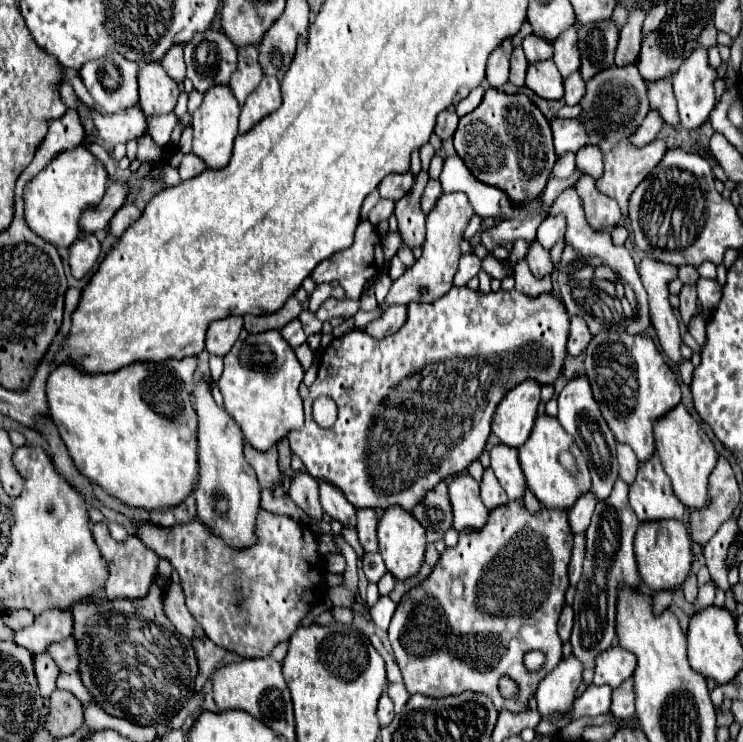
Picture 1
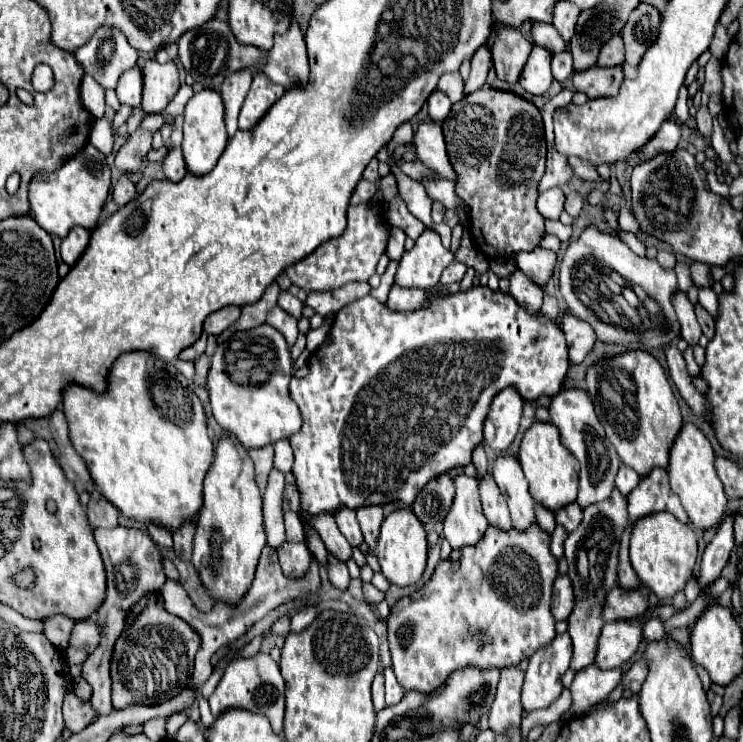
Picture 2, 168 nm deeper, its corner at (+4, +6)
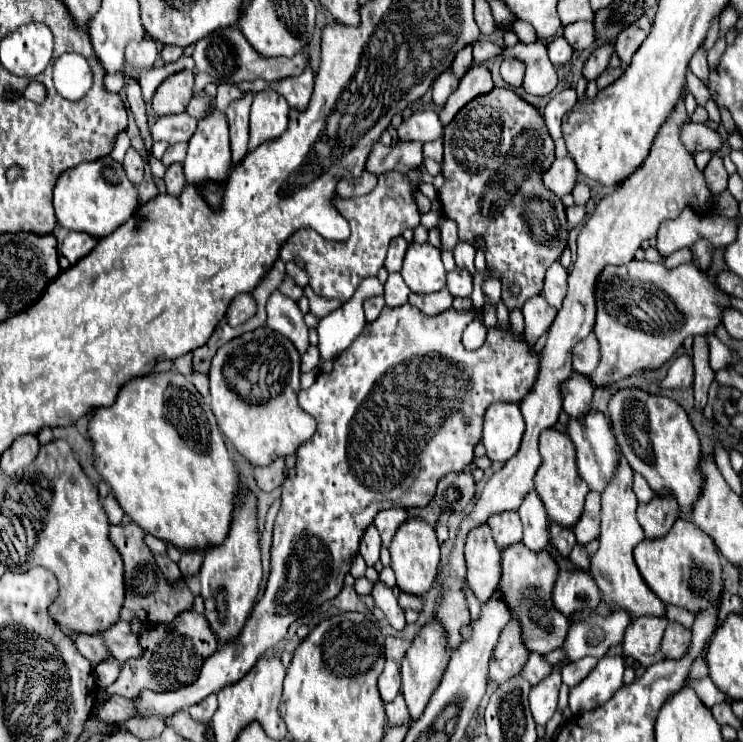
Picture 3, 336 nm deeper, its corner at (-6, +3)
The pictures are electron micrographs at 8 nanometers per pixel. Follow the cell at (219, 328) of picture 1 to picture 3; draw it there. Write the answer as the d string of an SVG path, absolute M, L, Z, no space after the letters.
M238 296L234 298L234 302L230 304L228 312L226 312L226 322L230 326L238 326L242 322L246 322L248 318L254 316L254 310L256 310L256 304L252 300L252 296Z

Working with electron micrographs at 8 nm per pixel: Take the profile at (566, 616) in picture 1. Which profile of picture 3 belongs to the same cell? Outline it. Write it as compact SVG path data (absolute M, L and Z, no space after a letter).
M560 570L560 576L554 586L554 606L570 616L578 610L594 610L600 602L600 590L584 572L566 572Z

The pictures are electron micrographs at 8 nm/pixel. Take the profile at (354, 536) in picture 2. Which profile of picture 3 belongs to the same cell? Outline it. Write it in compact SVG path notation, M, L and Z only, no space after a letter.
M374 526L366 528L366 532L362 534L362 540L360 540L360 554L364 556L366 564L368 566L374 566L374 562L378 560L380 556L380 536L378 536L378 530Z

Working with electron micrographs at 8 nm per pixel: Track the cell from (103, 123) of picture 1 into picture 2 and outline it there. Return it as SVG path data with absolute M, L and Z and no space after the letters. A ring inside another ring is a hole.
M134 65L132 69L124 71L118 79L118 87L116 87L118 99L120 103L130 103L132 107L140 107L140 95L142 95L142 69L138 65ZM122 79L130 79L130 81L122 81Z

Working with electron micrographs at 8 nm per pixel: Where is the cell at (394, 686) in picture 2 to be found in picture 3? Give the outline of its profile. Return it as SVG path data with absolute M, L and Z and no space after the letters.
M402 692L394 698L394 702L386 704L386 716L388 716L388 726L406 724L410 720L410 714L408 714L408 708L406 708Z

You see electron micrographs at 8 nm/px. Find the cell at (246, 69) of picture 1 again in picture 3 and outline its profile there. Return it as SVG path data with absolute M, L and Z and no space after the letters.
M244 92L242 100L234 100L228 106L226 116L230 124L230 148L232 148L232 162L240 162L248 152L248 112L252 104L254 92Z

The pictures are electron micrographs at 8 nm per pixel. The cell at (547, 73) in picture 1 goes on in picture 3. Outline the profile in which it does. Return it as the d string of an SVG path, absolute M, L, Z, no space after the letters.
M542 42L516 44L506 50L506 56L526 62L526 76L522 88L532 96L548 96L558 82L556 68L546 56L546 46Z

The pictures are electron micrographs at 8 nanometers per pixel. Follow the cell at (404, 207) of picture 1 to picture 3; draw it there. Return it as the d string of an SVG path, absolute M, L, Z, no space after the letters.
M398 236L398 238L394 238L390 242L388 256L386 256L386 268L388 268L388 272L400 272L406 248L408 248L408 242L402 236Z

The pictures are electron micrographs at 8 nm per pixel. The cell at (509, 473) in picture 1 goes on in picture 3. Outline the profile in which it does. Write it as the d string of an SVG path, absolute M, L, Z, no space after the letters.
M534 490L528 492L528 496L524 496L524 500L518 508L518 516L524 526L524 540L522 542L532 552L544 550L548 544L548 516L546 516L540 496Z

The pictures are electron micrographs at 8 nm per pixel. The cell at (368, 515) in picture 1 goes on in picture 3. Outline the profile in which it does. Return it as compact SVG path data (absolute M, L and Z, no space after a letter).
M390 508L390 510L378 512L378 516L376 516L376 520L374 520L374 526L378 528L384 546L390 546L390 542L392 542L392 538L394 538L394 532L398 530L398 526L400 526L406 518L408 518L408 516L406 516L406 510L404 510L404 508Z

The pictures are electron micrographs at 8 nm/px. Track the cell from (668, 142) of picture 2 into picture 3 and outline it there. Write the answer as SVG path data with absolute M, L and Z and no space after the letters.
M686 122L682 126L680 140L688 152L700 152L700 150L716 152L722 144L722 140L714 128L706 126L706 124L694 124L694 122Z

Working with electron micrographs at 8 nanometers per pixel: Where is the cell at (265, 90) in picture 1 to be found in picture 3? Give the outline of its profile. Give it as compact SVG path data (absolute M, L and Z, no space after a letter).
M262 90L254 96L250 108L250 142L248 150L256 150L266 140L274 140L286 132L288 102L274 90Z

